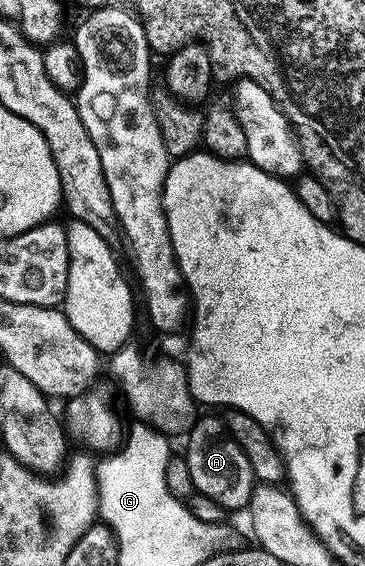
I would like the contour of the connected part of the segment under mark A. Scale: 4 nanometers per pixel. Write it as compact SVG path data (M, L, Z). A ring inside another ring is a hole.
M200 416L192 430L187 433L186 441L188 441L188 478L192 481L191 489L202 496L208 496L214 504L218 504L225 512L243 511L251 500L251 492L257 481L250 468L250 460L246 460L240 445L231 436L226 436L225 423L221 419L219 422L216 418Z

